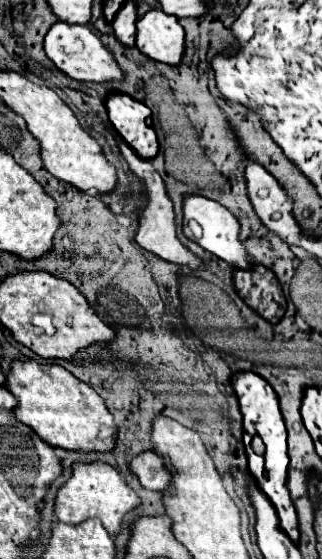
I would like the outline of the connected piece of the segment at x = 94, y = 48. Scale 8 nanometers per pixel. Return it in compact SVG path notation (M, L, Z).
M55 22L51 24L43 50L47 58L69 78L73 80L83 80L83 82L107 82L107 80L121 80L123 72L115 58L105 50L101 40L87 28L87 26L77 26L77 24L67 24L67 22Z

